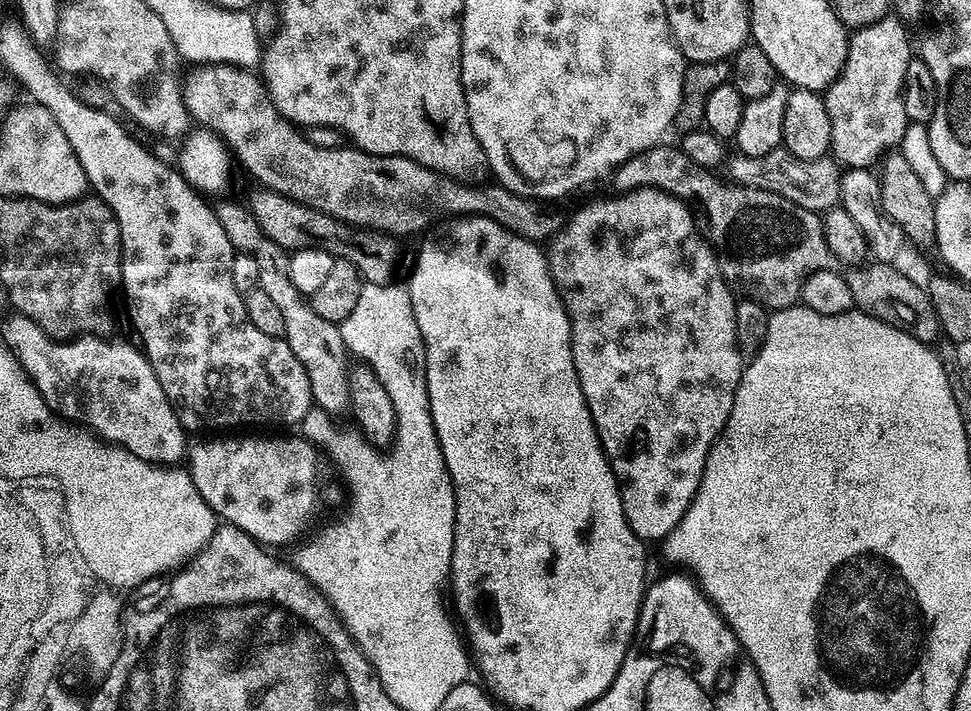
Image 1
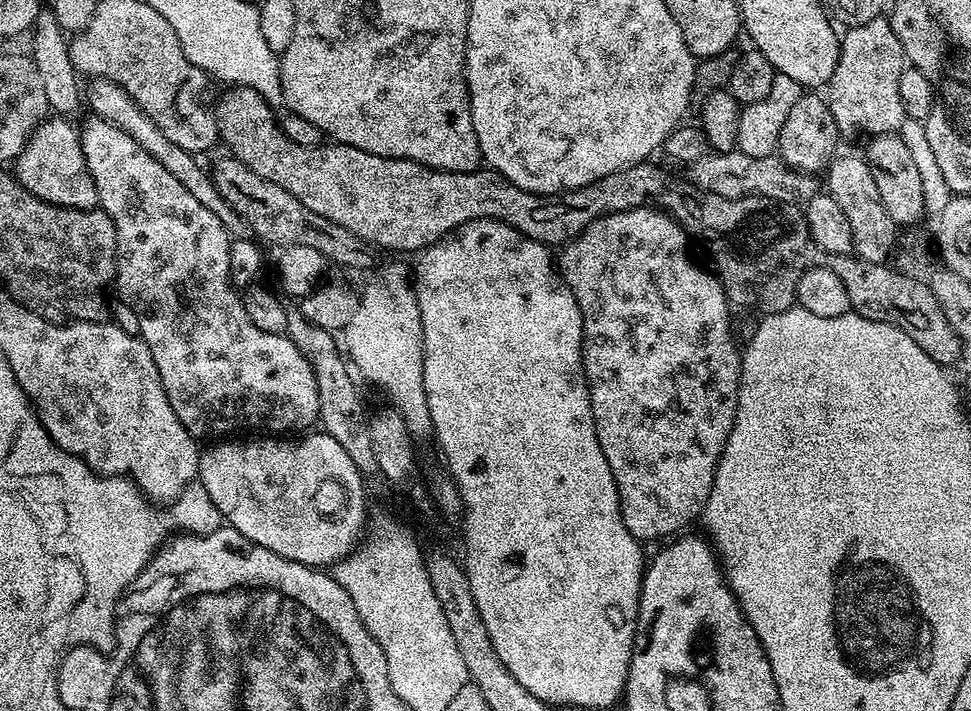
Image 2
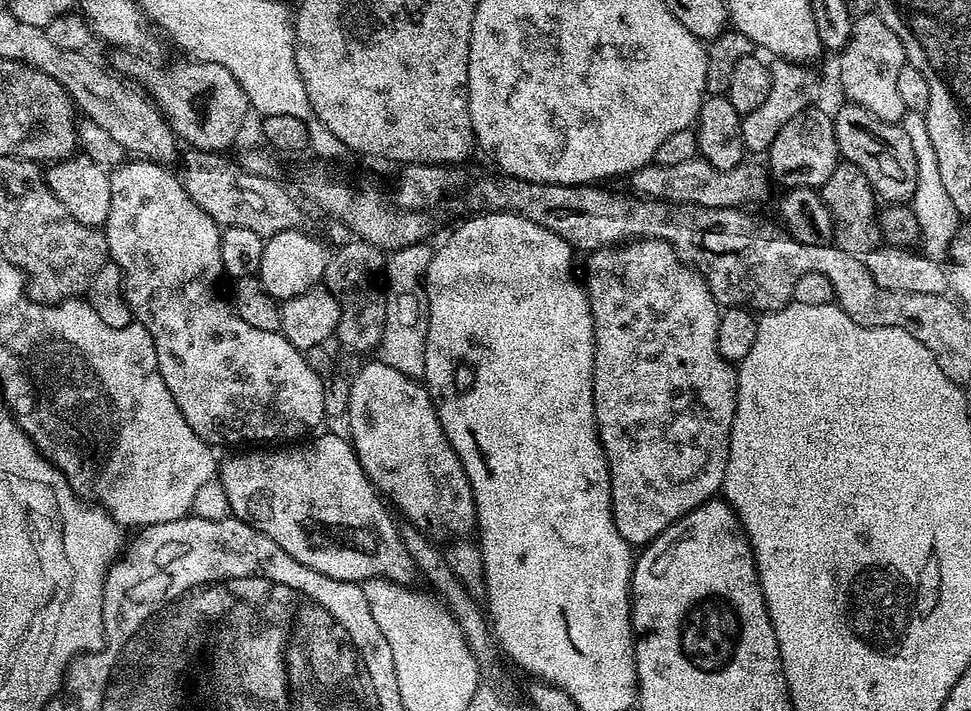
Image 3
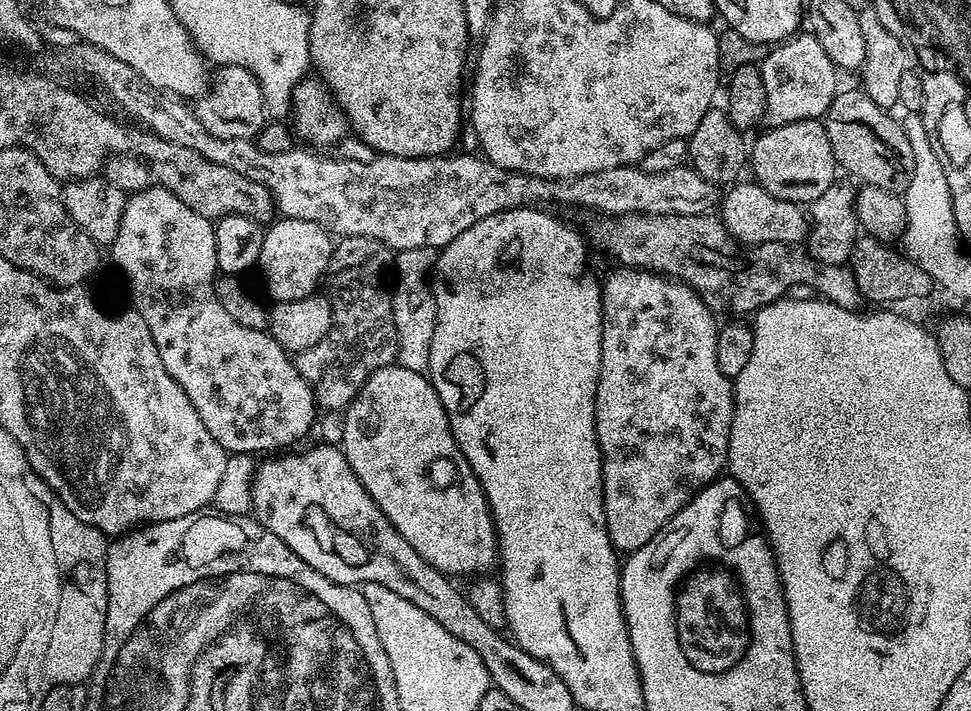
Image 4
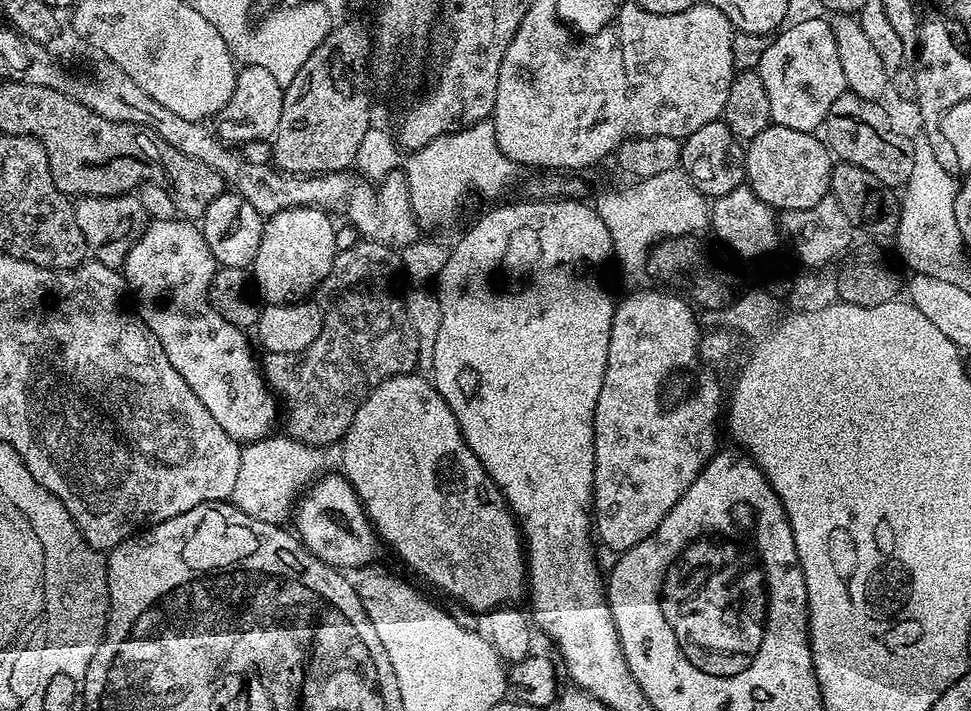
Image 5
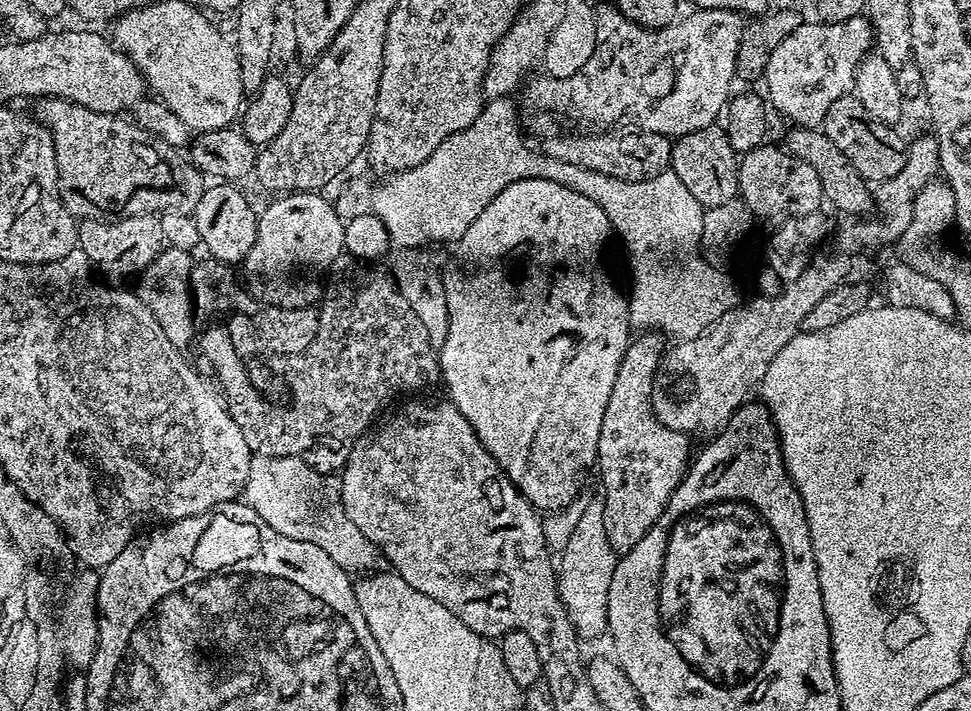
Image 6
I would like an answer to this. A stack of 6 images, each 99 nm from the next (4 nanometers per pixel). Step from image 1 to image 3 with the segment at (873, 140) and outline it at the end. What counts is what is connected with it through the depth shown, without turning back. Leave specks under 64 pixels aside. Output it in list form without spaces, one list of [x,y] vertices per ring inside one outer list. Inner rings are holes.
[[[875,11],[857,15],[852,21],[852,33],[848,45],[839,53],[840,84],[851,103],[862,106],[882,122],[900,124],[904,118],[902,98],[898,95],[898,70],[906,62],[904,47],[898,42],[898,34],[886,26]]]

